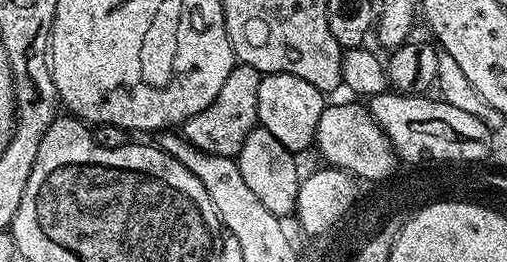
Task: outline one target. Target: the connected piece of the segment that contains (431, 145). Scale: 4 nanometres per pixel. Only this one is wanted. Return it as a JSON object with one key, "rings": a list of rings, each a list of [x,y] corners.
{"rings":[[[387,89],[369,99],[371,116],[379,128],[389,131],[405,157],[413,161],[419,157],[453,157],[453,131],[476,131],[481,126],[480,116],[457,109],[440,97],[431,97],[427,93],[401,95]]]}

